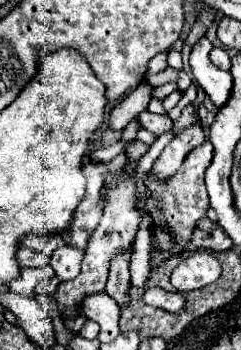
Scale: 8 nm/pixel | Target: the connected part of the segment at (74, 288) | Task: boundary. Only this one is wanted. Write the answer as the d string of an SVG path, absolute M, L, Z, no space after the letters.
M129 177L127 181L121 181L119 185L115 185L109 193L105 193L105 213L101 223L97 225L97 229L93 231L85 257L83 257L83 267L81 273L77 275L77 279L71 281L63 281L59 283L57 291L55 291L55 301L59 303L59 311L65 309L75 309L81 305L85 295L91 295L95 291L103 291L105 283L107 283L107 273L109 273L109 261L115 257L115 253L121 247L131 247L135 241L135 229L139 225L139 217L135 211L135 203L137 203L137 191L135 191L135 183L133 177Z

